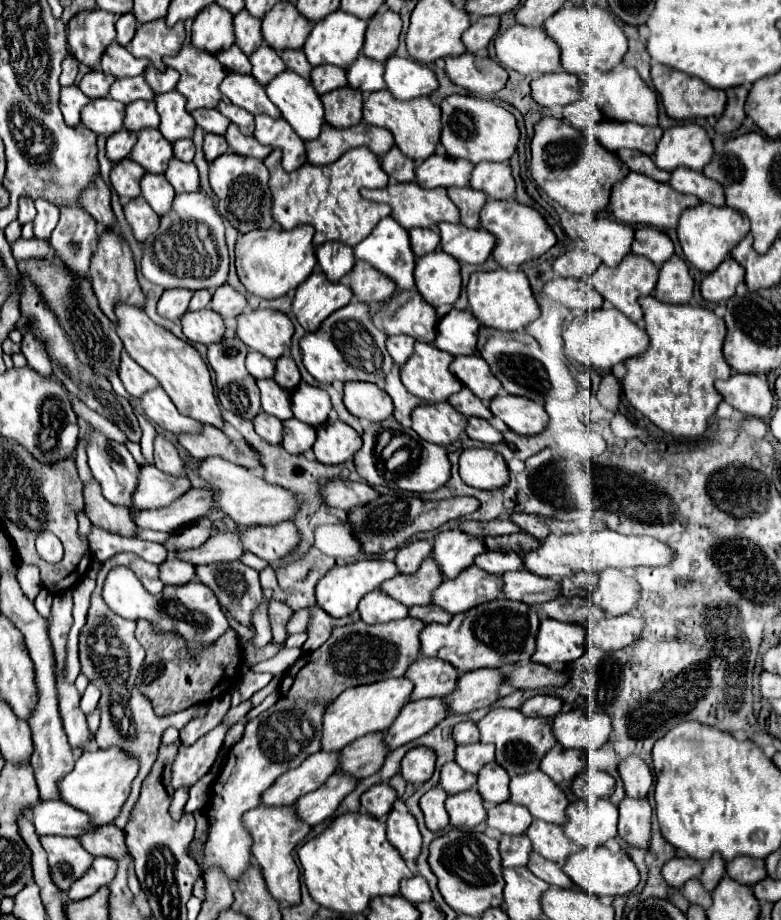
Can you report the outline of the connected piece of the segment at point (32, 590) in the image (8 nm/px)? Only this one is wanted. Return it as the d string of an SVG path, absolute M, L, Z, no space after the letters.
M20 566L18 568L18 582L22 586L22 592L28 596L28 600L34 600L40 592L40 576L36 566Z

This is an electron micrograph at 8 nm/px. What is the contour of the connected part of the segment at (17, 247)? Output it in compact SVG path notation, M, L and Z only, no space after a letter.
M18 238L12 244L12 256L14 258L40 258L42 254L36 254L36 252L42 252L42 242L36 238L34 240Z

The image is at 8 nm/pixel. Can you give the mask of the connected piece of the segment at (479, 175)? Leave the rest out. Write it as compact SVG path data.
M478 162L470 176L470 188L486 192L492 200L508 200L514 194L514 178L506 162Z

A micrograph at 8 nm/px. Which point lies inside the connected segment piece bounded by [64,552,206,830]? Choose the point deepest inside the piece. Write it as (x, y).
(110, 655)

